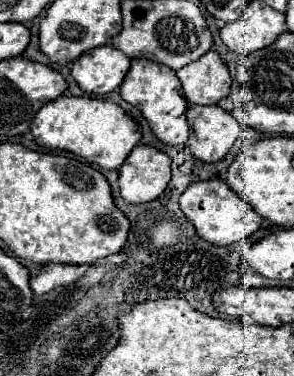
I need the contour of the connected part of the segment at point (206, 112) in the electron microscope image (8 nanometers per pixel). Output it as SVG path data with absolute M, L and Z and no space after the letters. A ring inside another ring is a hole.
M189 106L187 122L191 130L187 148L201 162L225 158L241 134L241 126L233 114L219 106Z

